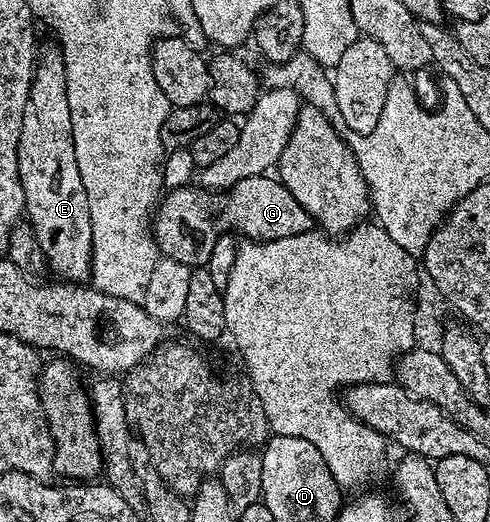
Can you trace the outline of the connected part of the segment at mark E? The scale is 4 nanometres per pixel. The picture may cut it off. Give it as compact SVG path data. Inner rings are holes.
M57 45L41 47L36 58L34 79L28 92L28 104L24 104L24 120L18 141L18 175L24 188L25 217L40 240L40 248L46 257L47 267L55 270L59 279L70 284L82 284L90 278L92 256L92 216L88 212L88 192L84 192L84 180L80 180L80 168L76 164L76 148L72 136L72 112L68 112L66 91L66 65Z

